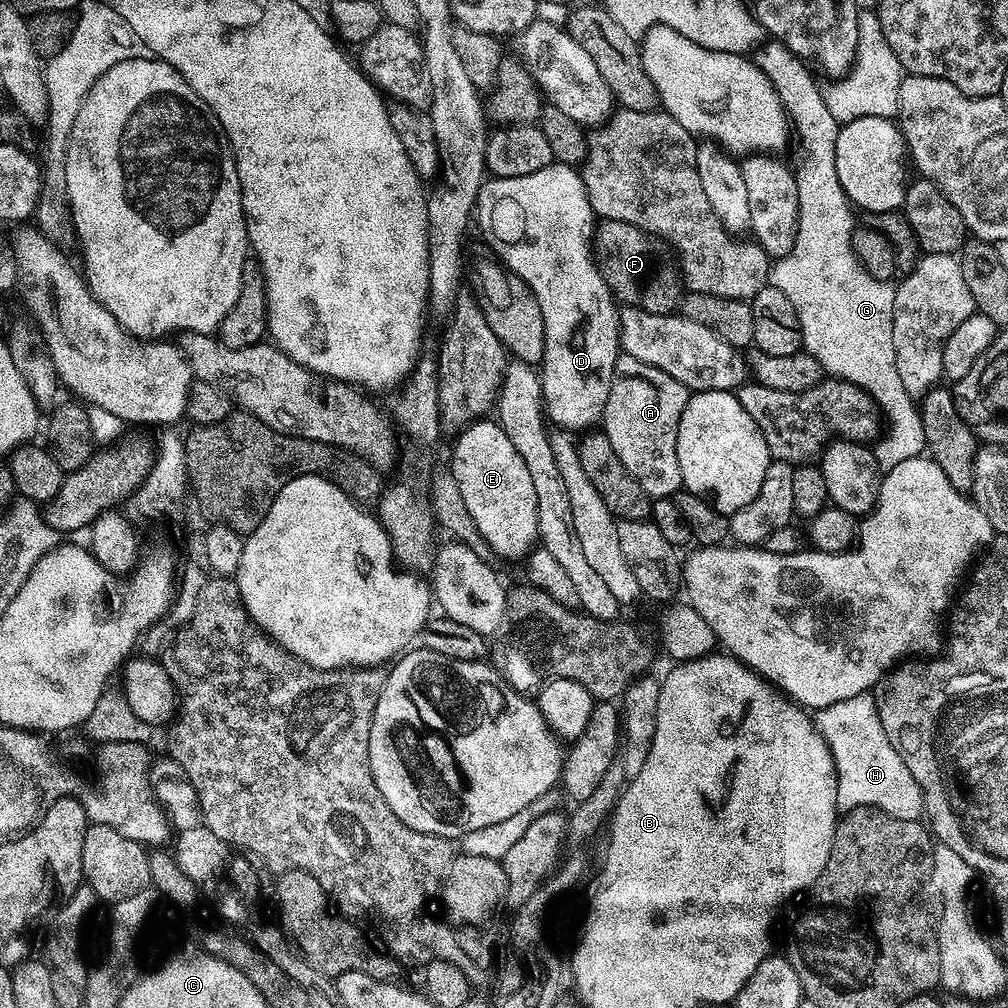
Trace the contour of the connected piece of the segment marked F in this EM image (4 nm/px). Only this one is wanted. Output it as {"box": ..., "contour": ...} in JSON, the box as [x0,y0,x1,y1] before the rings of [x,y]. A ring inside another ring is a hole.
{"box":[594,219,682,316],"contour":[[[601,219],[594,228],[594,256],[606,286],[621,305],[633,305],[662,316],[677,311],[682,295],[677,265],[669,249],[654,242],[647,232],[640,232],[626,222]]]}

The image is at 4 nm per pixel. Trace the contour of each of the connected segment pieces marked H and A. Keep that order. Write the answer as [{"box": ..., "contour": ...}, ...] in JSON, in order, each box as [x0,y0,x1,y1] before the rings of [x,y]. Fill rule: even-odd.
[{"box":[814,691,921,819],"contour":[[[871,691],[854,694],[854,698],[842,698],[842,702],[819,709],[814,723],[832,751],[836,767],[836,807],[841,813],[852,808],[881,808],[886,814],[894,814],[894,818],[921,819],[921,790],[910,770],[906,770],[906,762],[902,762],[898,750],[890,746]]]},{"box":[602,354,689,498],"contour":[[[625,354],[617,355],[602,431],[610,438],[614,454],[622,458],[622,466],[649,498],[672,498],[681,491],[684,479],[682,466],[678,466],[678,422],[689,395],[689,388],[682,386],[678,378],[670,378],[666,370]]]}]

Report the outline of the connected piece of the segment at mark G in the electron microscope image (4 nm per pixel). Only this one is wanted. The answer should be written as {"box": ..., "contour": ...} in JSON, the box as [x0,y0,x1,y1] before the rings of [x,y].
{"box":[754,38,926,470],"contour":[[[776,38],[761,43],[754,52],[754,63],[771,78],[804,146],[804,161],[795,169],[798,234],[794,250],[771,265],[770,284],[782,290],[790,306],[794,306],[804,339],[803,351],[818,358],[825,373],[850,380],[875,397],[886,417],[887,427],[888,424],[892,427],[874,444],[876,464],[887,470],[898,466],[898,462],[921,455],[926,448],[917,403],[906,394],[906,386],[902,386],[902,378],[898,378],[892,333],[896,290],[889,281],[879,280],[868,273],[854,254],[854,208],[843,190],[835,166],[835,144],[842,124],[830,114],[830,110],[826,110],[821,85],[816,85],[807,66],[795,55],[797,53],[788,44]]]}

